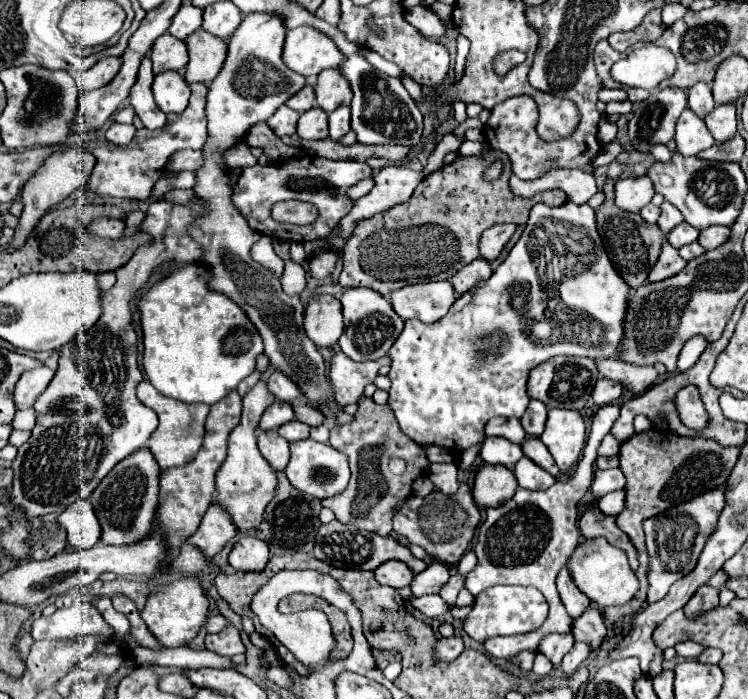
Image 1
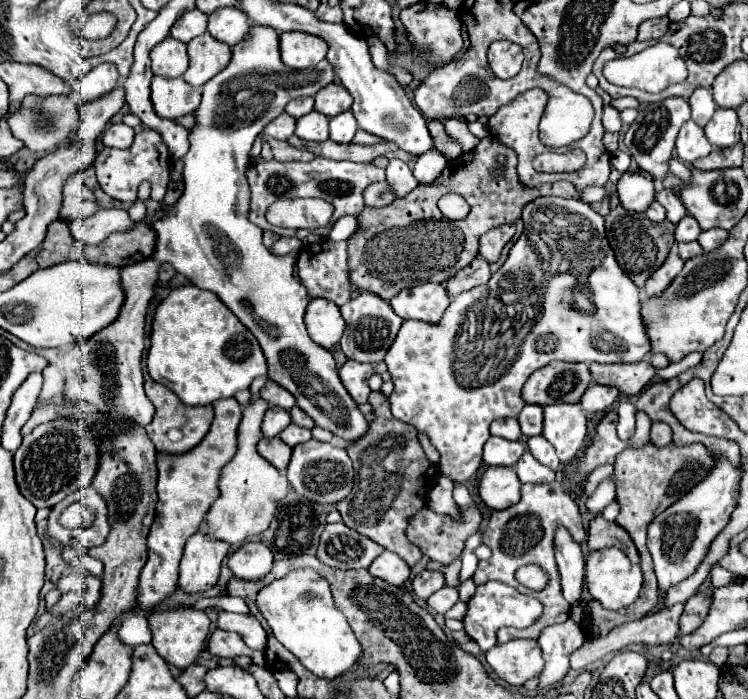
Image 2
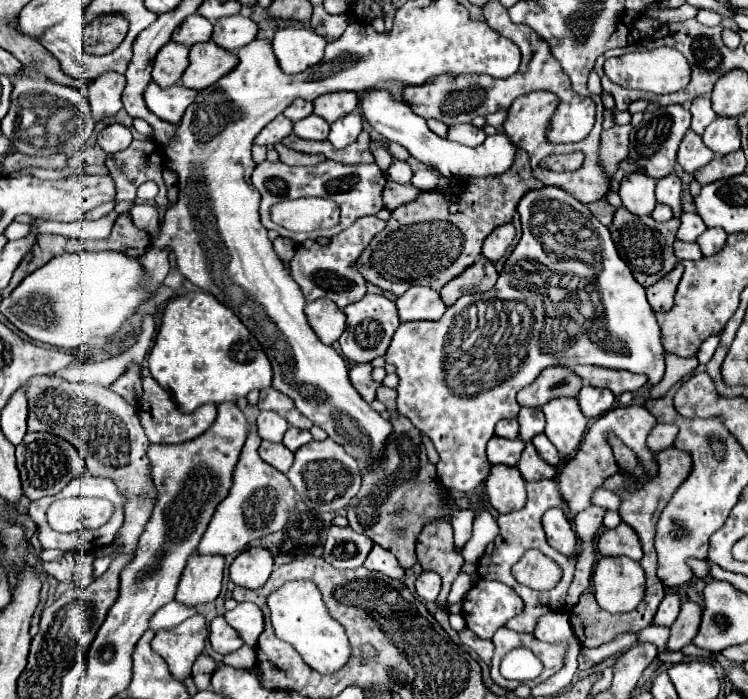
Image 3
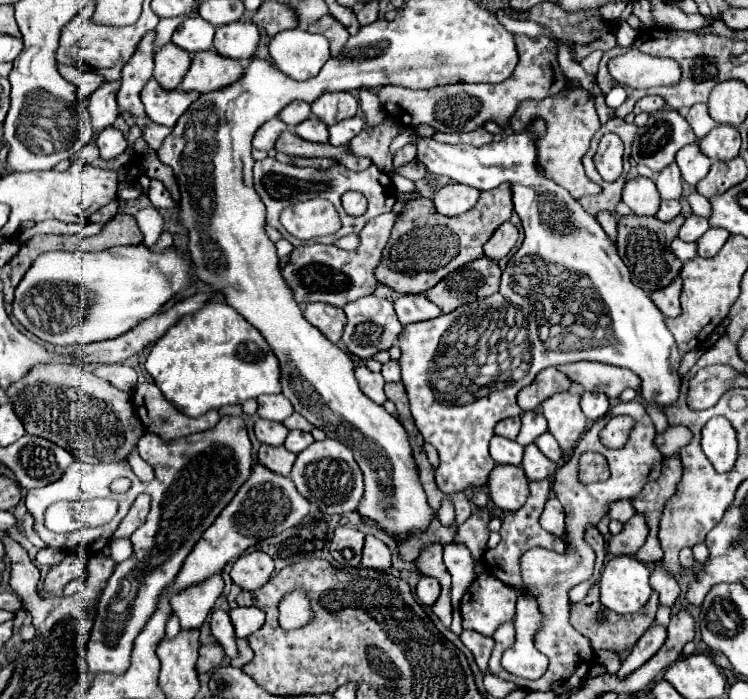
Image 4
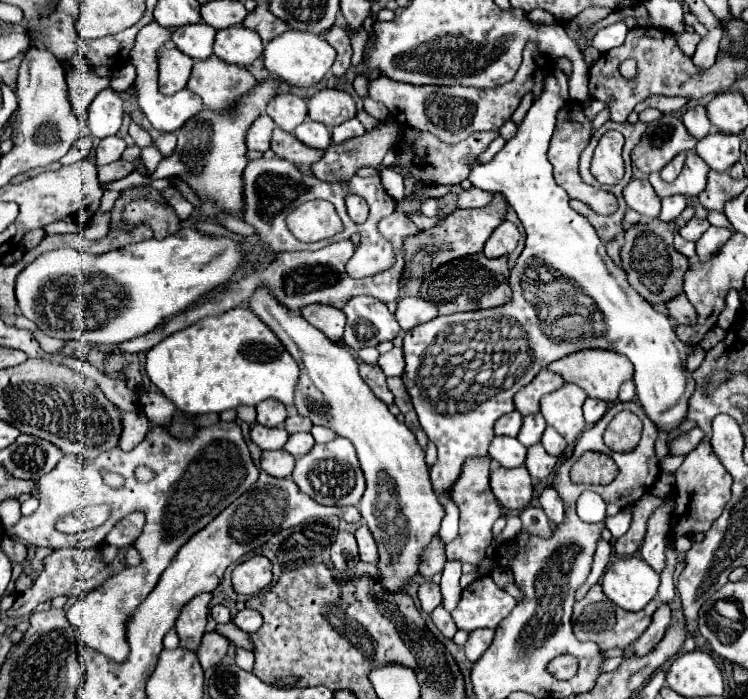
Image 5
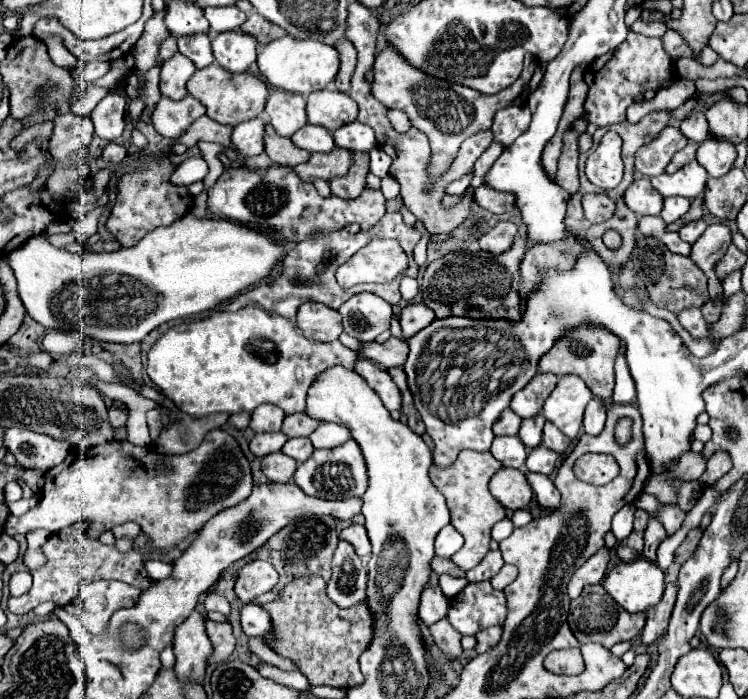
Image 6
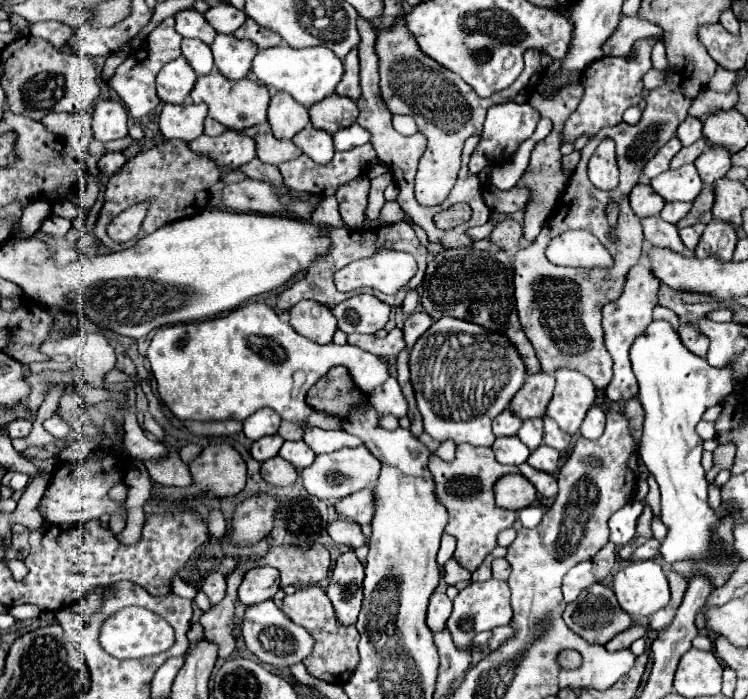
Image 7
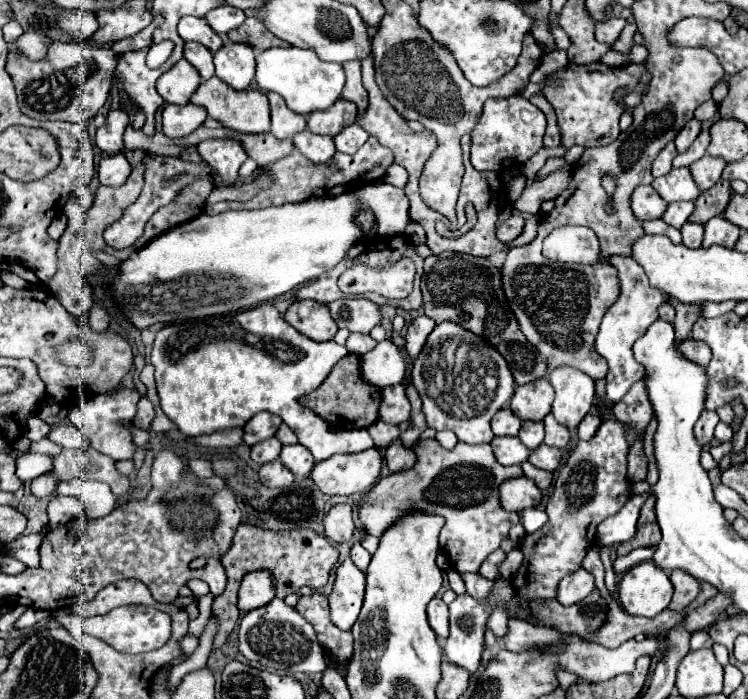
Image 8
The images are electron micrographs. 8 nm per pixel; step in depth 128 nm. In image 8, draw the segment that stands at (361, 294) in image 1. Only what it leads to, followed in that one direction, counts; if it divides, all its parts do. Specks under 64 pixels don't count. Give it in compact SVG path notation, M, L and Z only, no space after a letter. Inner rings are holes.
M342 298L328 304L328 308L338 328L348 328L350 332L370 334L374 326L382 324L380 306L366 298Z

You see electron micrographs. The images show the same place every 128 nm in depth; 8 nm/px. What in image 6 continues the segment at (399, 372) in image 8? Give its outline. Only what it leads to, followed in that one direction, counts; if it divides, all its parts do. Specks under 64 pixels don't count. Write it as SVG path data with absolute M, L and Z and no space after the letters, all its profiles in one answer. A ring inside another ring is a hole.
M246 306L238 312L216 312L198 322L186 322L170 328L148 352L146 372L150 380L162 390L162 394L172 400L182 412L190 416L206 416L214 412L252 412L256 406L270 402L280 406L286 414L304 412L306 390L318 372L332 364L344 364L354 368L356 352L334 342L314 342L304 338L286 318L270 316L258 306ZM322 422L314 432L312 432L312 444L314 448L336 448L342 442L350 438L350 432L338 424Z

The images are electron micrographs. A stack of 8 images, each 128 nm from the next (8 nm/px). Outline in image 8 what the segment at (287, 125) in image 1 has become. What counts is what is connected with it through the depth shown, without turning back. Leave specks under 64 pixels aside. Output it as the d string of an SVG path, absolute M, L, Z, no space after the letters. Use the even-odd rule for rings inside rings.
M210 138L202 140L198 146L200 156L216 170L222 178L224 186L236 186L240 176L238 168L248 160L244 146L238 140L224 140L224 138Z

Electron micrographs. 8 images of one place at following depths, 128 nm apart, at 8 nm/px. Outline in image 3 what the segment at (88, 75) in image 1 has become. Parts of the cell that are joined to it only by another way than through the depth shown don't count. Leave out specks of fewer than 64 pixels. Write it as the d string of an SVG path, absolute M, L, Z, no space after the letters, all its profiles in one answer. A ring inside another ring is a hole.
M106 72L88 82L88 100L92 106L92 118L104 120L114 116L122 108L122 90L126 86L126 76L118 72Z

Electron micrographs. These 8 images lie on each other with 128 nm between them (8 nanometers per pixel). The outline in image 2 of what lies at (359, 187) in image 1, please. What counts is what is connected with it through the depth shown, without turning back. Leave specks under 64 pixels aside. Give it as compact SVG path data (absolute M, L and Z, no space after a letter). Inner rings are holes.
M374 182L364 190L364 200L368 206L388 206L390 204L390 192L388 184L384 182Z

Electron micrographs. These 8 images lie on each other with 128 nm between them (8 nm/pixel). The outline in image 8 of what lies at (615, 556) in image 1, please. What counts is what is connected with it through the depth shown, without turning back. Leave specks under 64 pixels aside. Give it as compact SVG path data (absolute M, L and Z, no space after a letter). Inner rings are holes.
M652 560L630 568L618 582L618 600L632 616L656 616L672 598L668 574Z

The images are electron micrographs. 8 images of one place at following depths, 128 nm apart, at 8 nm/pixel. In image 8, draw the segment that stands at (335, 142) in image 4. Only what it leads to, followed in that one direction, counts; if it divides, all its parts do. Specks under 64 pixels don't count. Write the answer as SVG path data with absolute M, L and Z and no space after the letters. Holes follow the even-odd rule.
M350 124L346 126L336 138L336 150L344 152L344 154L354 154L364 142L368 140L368 134L358 126L358 124Z

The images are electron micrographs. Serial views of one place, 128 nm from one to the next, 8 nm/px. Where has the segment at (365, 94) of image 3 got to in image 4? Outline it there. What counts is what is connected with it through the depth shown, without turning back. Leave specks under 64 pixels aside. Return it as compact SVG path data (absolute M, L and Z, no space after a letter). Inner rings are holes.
M536 120L534 126L520 136L502 136L498 142L476 148L468 144L450 146L434 138L418 136L412 126L402 126L400 134L396 134L390 144L392 152L406 144L416 144L418 160L432 174L446 176L458 184L490 190L492 182L510 182L514 210L518 212L524 226L524 242L502 272L500 294L506 300L496 300L490 296L484 300L466 302L454 312L440 314L438 318L426 322L408 324L398 336L398 346L402 350L402 384L410 398L410 410L416 428L424 436L424 442L430 442L440 454L436 484L444 494L464 492L488 482L488 474L496 466L488 454L488 442L494 436L496 422L522 414L520 406L516 404L516 394L524 386L532 384L536 374L548 366L562 366L582 360L616 364L642 378L642 396L648 402L668 406L678 398L680 378L674 376L676 370L670 366L670 360L680 358L680 354L672 334L666 330L662 312L654 306L648 294L632 282L630 270L616 252L616 244L606 236L598 220L590 216L564 188L536 172L538 160L534 140L542 132L544 122ZM578 314L588 314L588 348L572 350L570 346L580 342L580 336L576 336L576 332L568 332L568 328L574 328Z

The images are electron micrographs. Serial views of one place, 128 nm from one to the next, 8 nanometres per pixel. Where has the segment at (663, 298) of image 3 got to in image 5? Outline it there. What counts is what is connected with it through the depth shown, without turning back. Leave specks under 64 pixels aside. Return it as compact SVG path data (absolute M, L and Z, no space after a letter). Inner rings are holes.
M678 294L672 300L666 300L664 306L668 308L668 314L676 318L680 324L692 324L692 320L696 320L696 310L692 308L692 304L684 294Z

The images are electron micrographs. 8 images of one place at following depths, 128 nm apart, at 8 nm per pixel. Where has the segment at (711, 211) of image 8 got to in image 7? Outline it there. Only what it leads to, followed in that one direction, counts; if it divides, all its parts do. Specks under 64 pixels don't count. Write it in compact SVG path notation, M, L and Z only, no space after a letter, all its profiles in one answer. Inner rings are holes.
M704 186L702 192L698 194L698 198L694 200L692 204L692 210L688 212L688 216L684 220L680 220L676 226L678 228L684 228L684 226L692 226L692 224L698 224L698 222L710 222L712 220L712 202L714 202L714 196L712 196L712 186Z

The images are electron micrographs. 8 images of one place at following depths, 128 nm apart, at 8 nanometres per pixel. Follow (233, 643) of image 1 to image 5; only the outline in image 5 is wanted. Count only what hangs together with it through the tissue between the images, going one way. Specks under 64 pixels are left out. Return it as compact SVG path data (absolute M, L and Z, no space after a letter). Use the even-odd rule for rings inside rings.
M222 604L212 606L212 608L210 608L210 614L212 614L212 618L214 618L216 624L228 624L228 622L232 622L230 610L228 610L226 606L222 606ZM236 648L236 666L244 668L244 670L252 670L252 664L254 664L254 654L246 648Z

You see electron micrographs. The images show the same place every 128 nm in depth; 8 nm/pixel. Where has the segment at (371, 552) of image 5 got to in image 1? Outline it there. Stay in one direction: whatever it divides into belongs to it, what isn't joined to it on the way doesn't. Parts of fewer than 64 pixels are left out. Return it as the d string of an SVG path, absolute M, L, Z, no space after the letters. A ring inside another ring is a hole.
M390 560L388 564L382 564L380 568L374 570L374 576L380 584L396 588L396 590L410 586L410 582L414 578L412 570L404 562L398 562L398 560Z

